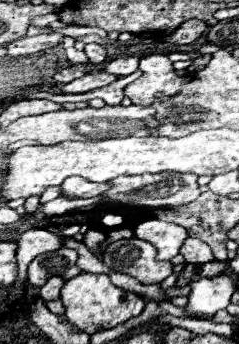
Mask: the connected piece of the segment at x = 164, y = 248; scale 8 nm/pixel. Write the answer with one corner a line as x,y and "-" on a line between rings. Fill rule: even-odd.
146,219
138,223
138,227
134,229
134,237
152,243
158,251
156,255
158,261
170,261
174,255
178,255
182,243
188,237
188,231
184,231
184,227
174,223
166,223
160,219

